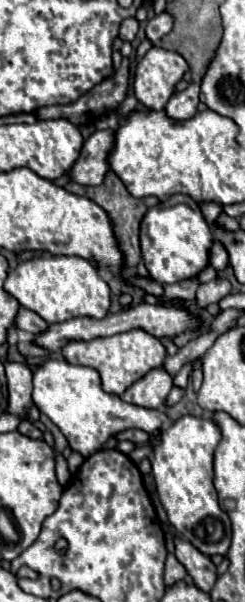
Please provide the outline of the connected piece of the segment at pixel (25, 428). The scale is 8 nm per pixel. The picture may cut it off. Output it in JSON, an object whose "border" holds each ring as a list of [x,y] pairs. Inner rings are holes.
{"border":[[[27,420],[19,424],[17,432],[19,432],[19,434],[23,434],[23,436],[27,436],[27,438],[33,438],[33,440],[39,440],[39,438],[41,438],[41,430],[39,430],[35,424],[27,422]]]}

